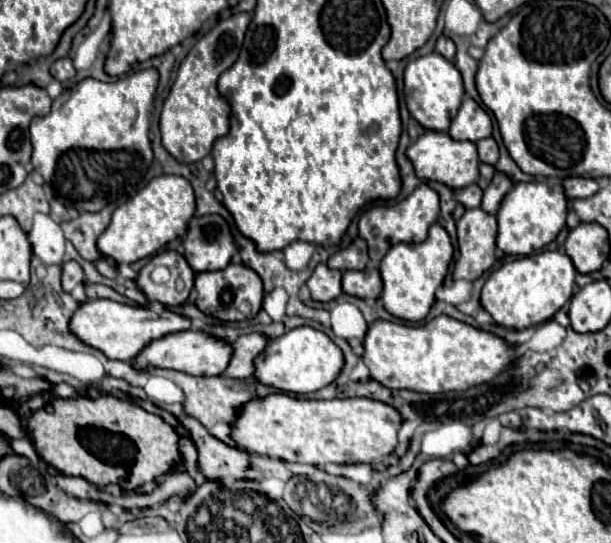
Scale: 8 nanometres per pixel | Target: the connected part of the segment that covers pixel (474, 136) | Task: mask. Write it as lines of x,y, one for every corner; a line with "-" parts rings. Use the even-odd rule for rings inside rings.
466,95
458,109
458,115
452,119
448,133
452,139
468,139
476,143
478,139
492,135
492,119
472,97

